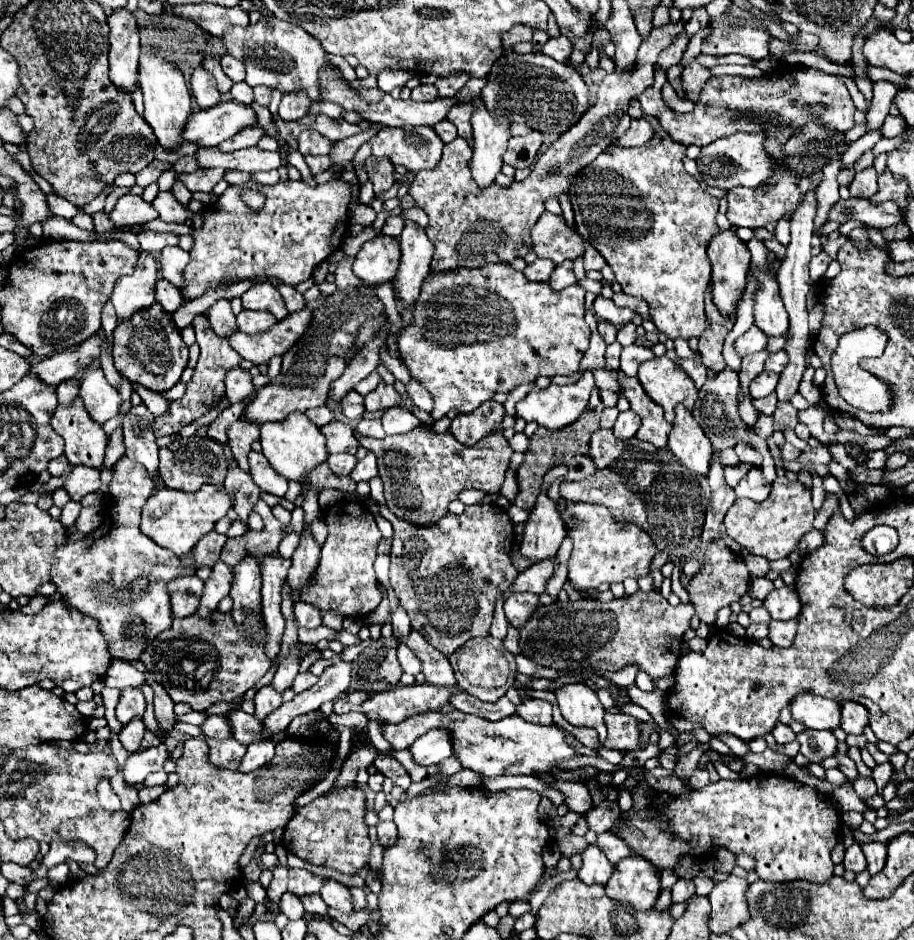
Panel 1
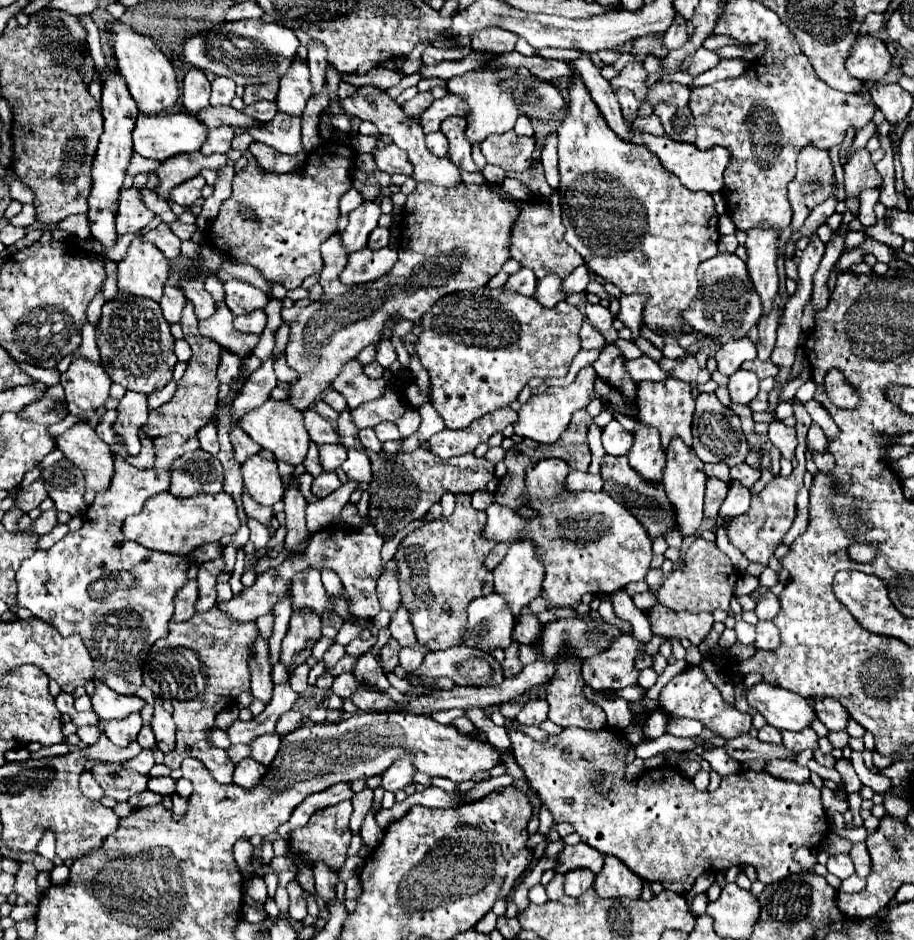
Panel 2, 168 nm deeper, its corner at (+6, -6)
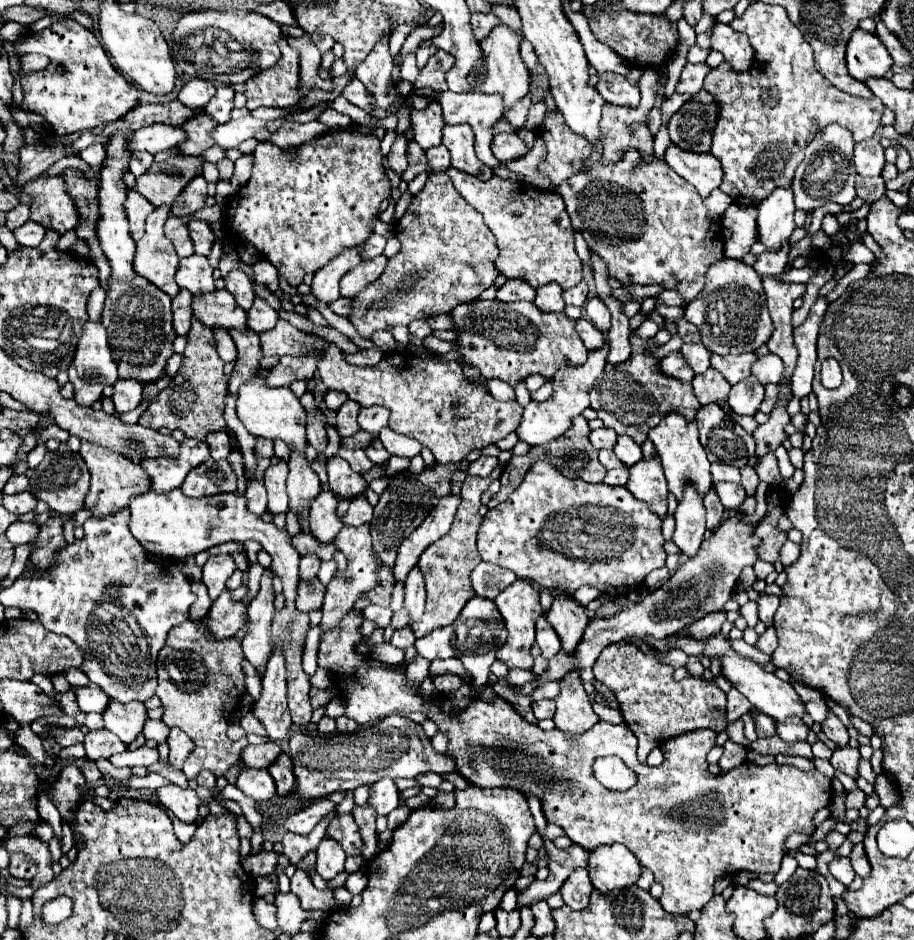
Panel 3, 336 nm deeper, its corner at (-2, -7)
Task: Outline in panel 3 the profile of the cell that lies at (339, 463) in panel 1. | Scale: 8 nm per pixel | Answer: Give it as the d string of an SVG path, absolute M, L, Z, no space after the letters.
M324 491L310 507L310 533L320 545L334 543L342 529L342 521L336 517L338 497L332 491Z

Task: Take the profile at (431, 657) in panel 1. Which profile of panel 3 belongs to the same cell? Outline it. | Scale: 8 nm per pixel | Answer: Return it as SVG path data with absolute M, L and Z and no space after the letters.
M418 565L408 573L404 585L406 585L406 601L404 601L404 607L410 611L410 617L412 617L412 623L414 623L424 613L424 599L426 599L424 577L420 575Z

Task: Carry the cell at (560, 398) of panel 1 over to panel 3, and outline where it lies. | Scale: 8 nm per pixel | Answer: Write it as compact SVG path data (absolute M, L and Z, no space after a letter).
M604 345L596 351L590 351L586 363L582 363L578 367L564 367L564 369L556 371L556 375L552 377L552 387L554 387L552 395L544 403L530 401L524 407L520 427L516 429L520 441L526 441L530 447L534 447L534 445L550 443L552 439L558 439L562 433L566 433L568 427L572 425L572 419L578 417L590 405L588 393L590 393L596 377L604 371L606 357L608 357L608 345Z

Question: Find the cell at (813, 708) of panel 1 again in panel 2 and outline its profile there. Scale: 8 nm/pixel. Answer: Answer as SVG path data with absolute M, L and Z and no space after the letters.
M764 680L748 690L748 702L760 710L770 726L778 730L800 732L810 728L810 724L816 720L810 700L804 700L800 694L772 686Z

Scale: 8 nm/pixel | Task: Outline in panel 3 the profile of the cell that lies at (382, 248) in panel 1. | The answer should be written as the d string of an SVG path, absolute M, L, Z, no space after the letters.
M380 255L374 259L366 259L360 265L356 265L352 271L348 271L340 279L342 297L354 299L360 291L364 291L364 287L368 287L372 281L376 281L382 275L382 271L386 269L386 263L388 263L388 259L384 255Z

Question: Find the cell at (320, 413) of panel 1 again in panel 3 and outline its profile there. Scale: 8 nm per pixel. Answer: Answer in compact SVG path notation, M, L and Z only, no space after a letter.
M360 429L352 437L342 437L342 447L348 447L348 449L366 449L374 439L378 439L378 435L372 435L368 431Z

